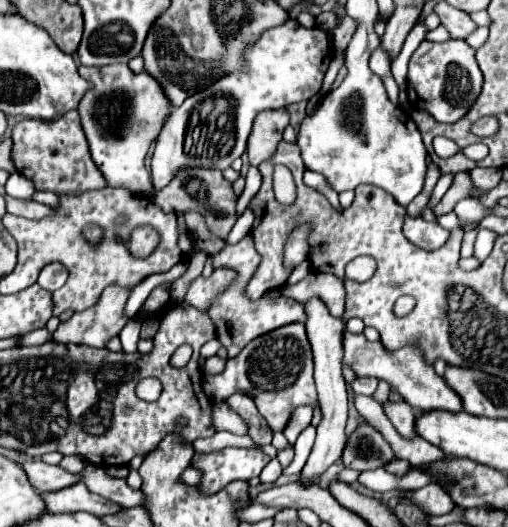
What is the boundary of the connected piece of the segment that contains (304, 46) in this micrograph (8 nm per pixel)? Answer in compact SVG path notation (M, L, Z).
M287 20L283 26L271 28L247 48L247 72L227 74L207 90L193 94L179 108L173 108L151 158L153 190L165 188L183 168L225 170L235 158L245 152L253 120L261 110L283 108L301 100L313 98L323 82L331 62L331 46L327 32L303 28L297 20Z

